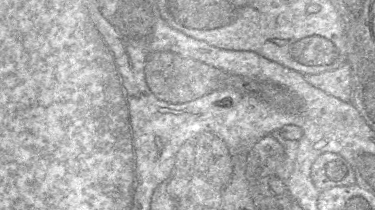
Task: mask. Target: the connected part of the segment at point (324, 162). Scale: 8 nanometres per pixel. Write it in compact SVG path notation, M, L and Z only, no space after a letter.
M325 152L316 158L311 167L311 178L320 191L356 183L352 166L344 157L334 152Z

